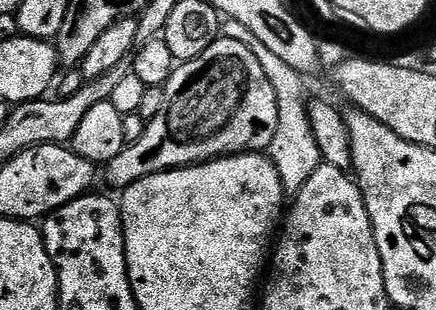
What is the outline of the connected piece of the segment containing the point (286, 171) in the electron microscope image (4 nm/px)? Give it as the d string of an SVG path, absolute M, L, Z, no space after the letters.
M225 19L222 24L222 32L227 39L242 42L242 46L246 46L246 50L250 50L250 54L254 54L254 58L258 58L262 70L266 73L266 78L270 78L270 82L274 86L274 94L278 98L279 124L278 131L274 134L270 155L282 178L285 193L300 192L302 186L306 186L306 182L310 182L310 174L314 174L314 170L318 170L318 166L322 162L318 142L312 129L310 96L304 93L305 77L298 70L294 70L294 66L286 66L286 62L282 62L282 58L276 57L252 31L246 30L246 26L242 26L242 22Z

